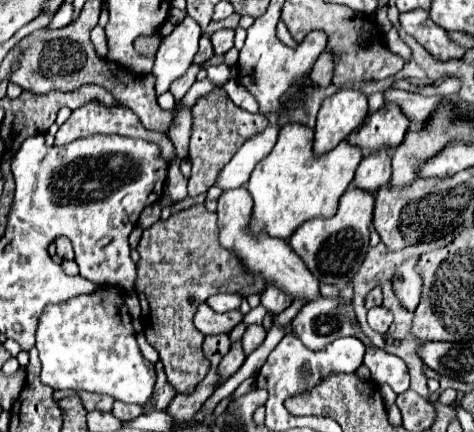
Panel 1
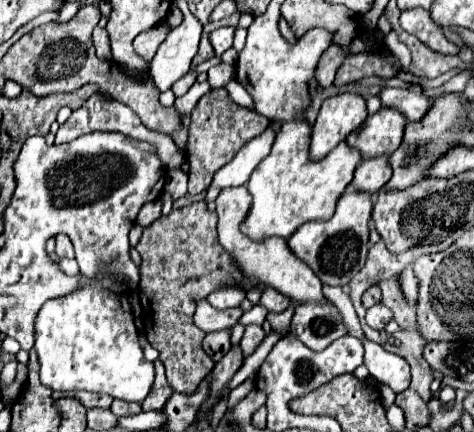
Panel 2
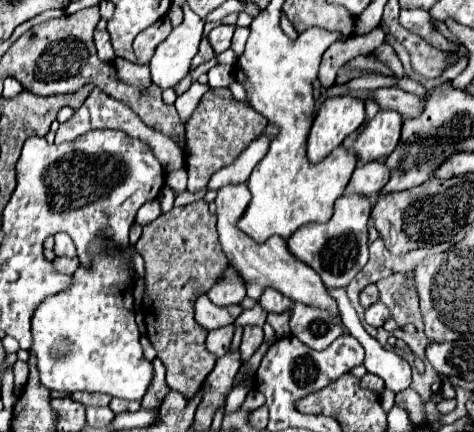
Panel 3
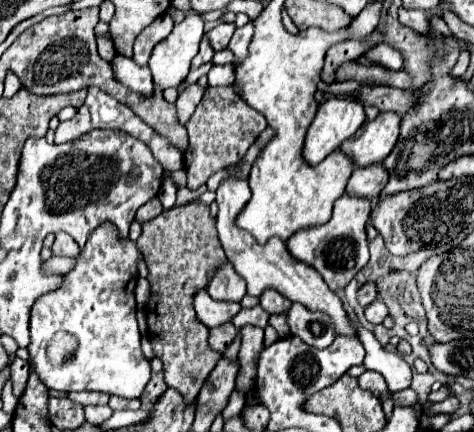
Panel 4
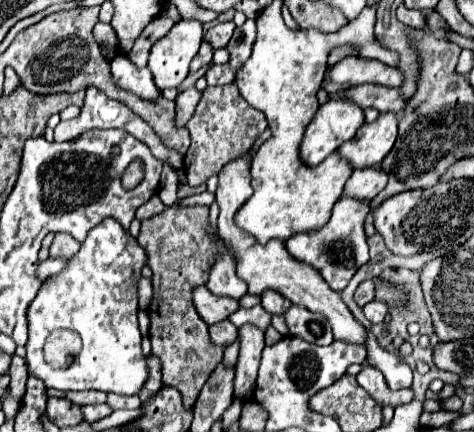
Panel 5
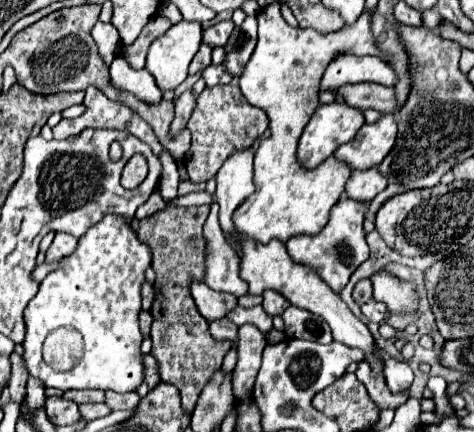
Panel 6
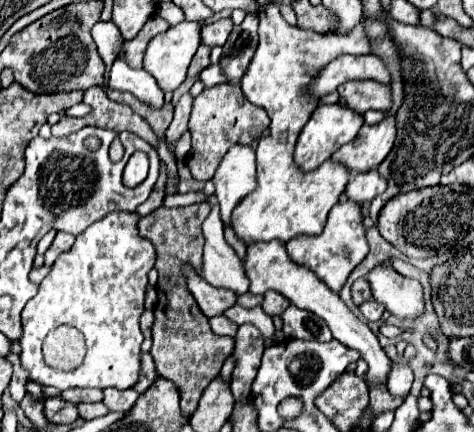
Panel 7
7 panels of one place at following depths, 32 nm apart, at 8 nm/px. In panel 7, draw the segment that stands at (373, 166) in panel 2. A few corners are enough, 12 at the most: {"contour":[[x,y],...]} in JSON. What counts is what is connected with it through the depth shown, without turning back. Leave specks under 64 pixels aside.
{"contour":[[378,170],[358,172],[346,184],[346,198],[370,204],[386,182]]}

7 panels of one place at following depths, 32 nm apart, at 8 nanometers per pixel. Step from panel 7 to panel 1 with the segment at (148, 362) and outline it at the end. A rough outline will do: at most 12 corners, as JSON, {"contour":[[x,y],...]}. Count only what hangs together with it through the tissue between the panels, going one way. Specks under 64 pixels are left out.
{"contour":[[156,364],[156,386],[146,410],[166,410],[178,394],[166,380],[164,368]]}

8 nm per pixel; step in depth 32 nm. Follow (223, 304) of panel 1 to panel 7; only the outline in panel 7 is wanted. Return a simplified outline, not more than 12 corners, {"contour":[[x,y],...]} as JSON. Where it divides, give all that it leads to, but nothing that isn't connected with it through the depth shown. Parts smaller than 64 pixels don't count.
{"contour":[[218,208],[204,222],[202,276],[236,296],[248,292],[242,260],[224,240]]}

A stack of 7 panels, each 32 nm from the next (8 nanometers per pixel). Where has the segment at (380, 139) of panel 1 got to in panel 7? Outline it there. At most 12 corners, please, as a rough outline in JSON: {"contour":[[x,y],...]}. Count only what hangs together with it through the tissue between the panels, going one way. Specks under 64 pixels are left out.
{"contour":[[394,116],[364,124],[332,154],[350,172],[380,166],[396,140]]}

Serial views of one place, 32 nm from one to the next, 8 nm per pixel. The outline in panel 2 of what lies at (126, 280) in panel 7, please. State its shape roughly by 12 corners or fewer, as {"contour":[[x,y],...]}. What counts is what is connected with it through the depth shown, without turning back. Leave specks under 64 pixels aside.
{"contour":[[88,280],[36,318],[40,380],[142,404],[128,288]]}

